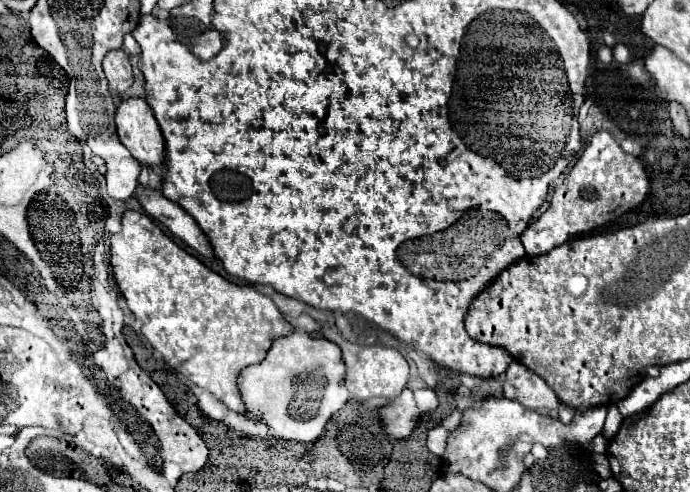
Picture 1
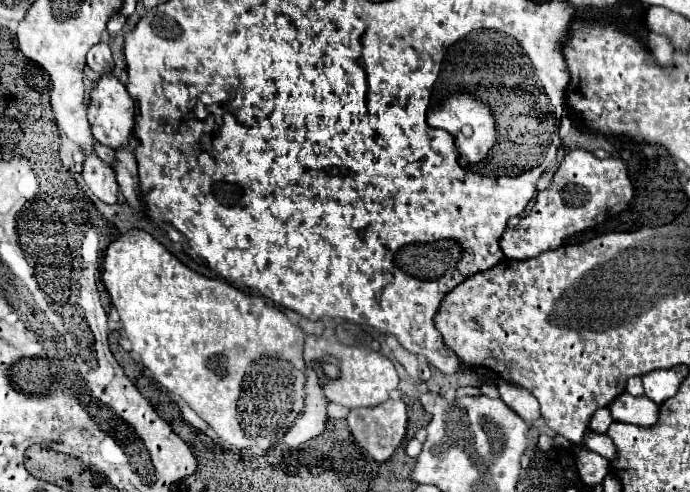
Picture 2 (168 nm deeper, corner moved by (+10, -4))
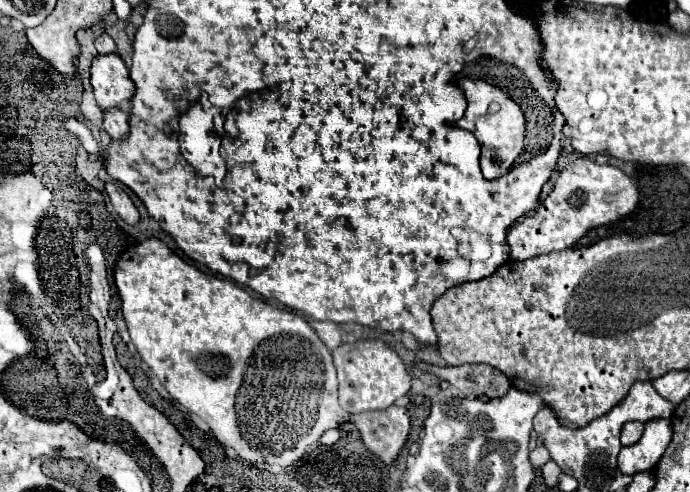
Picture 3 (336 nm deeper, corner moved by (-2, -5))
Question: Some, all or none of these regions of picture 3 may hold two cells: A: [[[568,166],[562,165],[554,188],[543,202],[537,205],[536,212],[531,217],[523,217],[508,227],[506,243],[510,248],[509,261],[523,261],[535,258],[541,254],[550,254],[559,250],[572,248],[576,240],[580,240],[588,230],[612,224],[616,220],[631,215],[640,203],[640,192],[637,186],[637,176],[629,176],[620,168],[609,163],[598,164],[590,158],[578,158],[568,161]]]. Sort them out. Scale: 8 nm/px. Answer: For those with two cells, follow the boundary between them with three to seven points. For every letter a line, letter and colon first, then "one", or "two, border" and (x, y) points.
A: one

